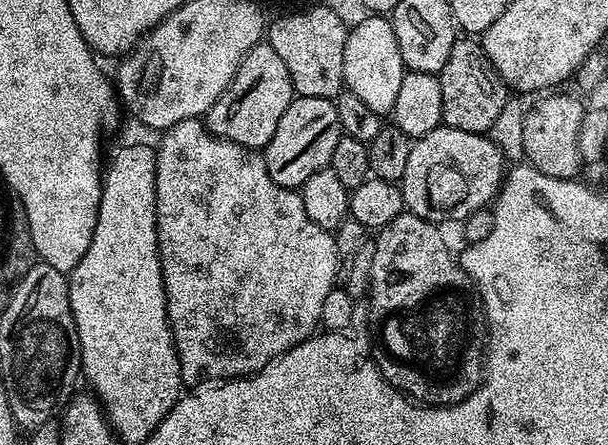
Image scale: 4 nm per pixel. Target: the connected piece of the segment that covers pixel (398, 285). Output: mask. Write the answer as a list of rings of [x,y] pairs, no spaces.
[[[402,212],[391,220],[383,229],[376,231],[372,239],[374,244],[374,259],[371,260],[367,306],[377,306],[377,310],[386,310],[393,314],[393,306],[405,306],[405,302],[415,302],[425,294],[425,290],[433,290],[441,282],[453,281],[453,269],[459,265],[455,254],[449,251],[445,238],[440,234],[434,223],[426,218],[420,218],[408,212]]]

